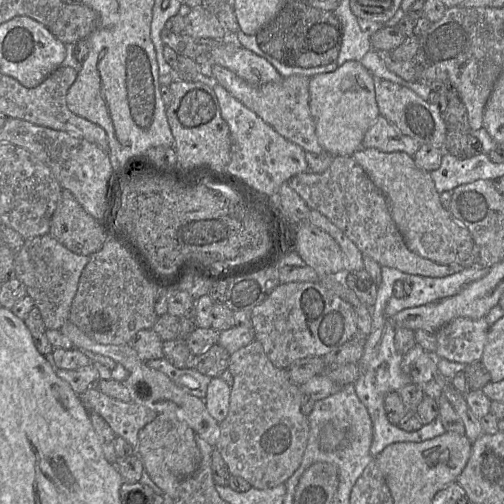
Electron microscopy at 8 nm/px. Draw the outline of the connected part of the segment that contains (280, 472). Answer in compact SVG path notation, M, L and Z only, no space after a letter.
M253 340L247 346L235 351L229 357L228 368L233 377L233 386L230 392L229 410L223 421L219 423L219 438L214 448L218 450L224 460L231 476L241 477L246 480L252 487L257 489L271 489L282 483L285 483L300 466L304 451L307 446L309 436L309 423L307 416L301 412L301 401L303 394L299 385L294 384L290 378L287 369L275 367L266 356L264 349L259 341Z

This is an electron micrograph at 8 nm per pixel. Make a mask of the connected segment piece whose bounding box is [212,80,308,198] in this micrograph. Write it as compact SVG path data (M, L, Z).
M213 80L212 89L218 99L221 116L228 124L230 131L230 162L224 170L255 193L276 198L283 183L297 174L308 171L305 151L277 133L217 81Z

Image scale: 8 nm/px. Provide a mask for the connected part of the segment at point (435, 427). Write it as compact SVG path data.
M387 321L384 330L372 330L367 336L363 355L357 362L360 374L354 382L354 387L359 400L367 408L372 421L373 437L370 453L373 457L376 457L390 444L397 442L423 442L446 432L439 417L414 432L406 432L398 425L393 425L389 422L384 408L385 396L391 392L398 392L405 385L411 384L410 377L401 369L402 359L403 355L397 351L395 346L395 328L391 321Z

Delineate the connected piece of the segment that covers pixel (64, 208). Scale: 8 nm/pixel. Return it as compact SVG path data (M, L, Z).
M64 189L48 234L73 253L86 256L101 249L107 240L98 220L84 210L70 191Z

